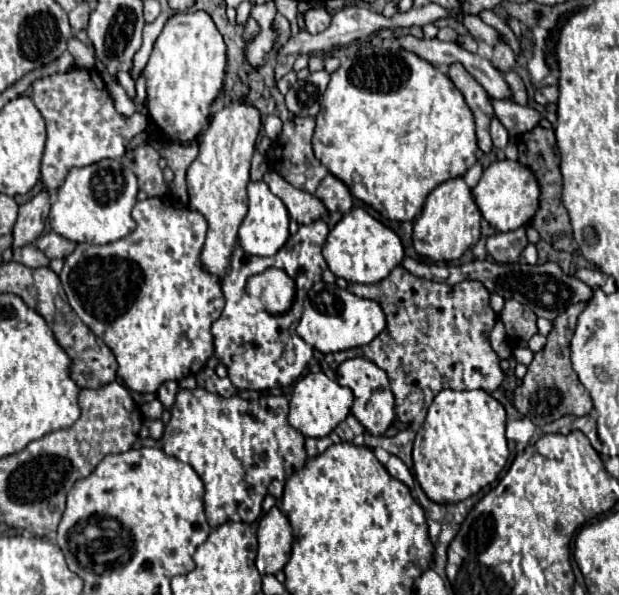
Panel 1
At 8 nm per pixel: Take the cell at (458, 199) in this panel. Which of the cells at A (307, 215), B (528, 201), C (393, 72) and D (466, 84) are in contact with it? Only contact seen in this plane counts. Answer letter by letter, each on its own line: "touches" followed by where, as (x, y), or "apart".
A: apart
B: touches (476, 206)
C: touches (432, 190)
D: apart

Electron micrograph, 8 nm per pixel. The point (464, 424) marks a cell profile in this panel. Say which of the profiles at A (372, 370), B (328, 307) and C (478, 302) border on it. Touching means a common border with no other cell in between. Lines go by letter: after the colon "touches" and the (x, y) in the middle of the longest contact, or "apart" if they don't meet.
A: apart
B: apart
C: touches (453, 389)

